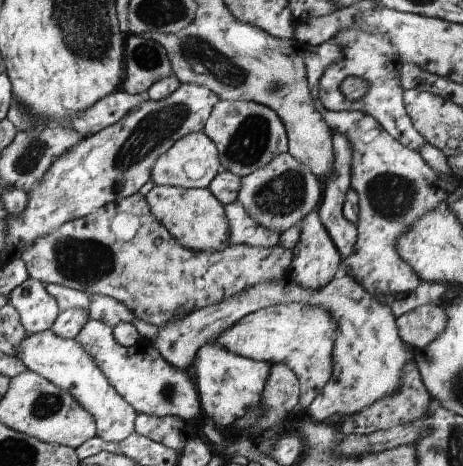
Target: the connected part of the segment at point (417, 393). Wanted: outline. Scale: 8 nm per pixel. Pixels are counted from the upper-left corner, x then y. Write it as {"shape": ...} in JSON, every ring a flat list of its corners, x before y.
{"shape":[[413,360,406,362,406,370,402,370,402,386,398,386,398,392,392,396,386,396,372,406,364,408,361,412,352,415,354,434,368,435,370,433,384,431,399,425,408,425,420,420,422,416,429,414,434,416,435,405,430,399,424,384,422,383,418,368]]}

